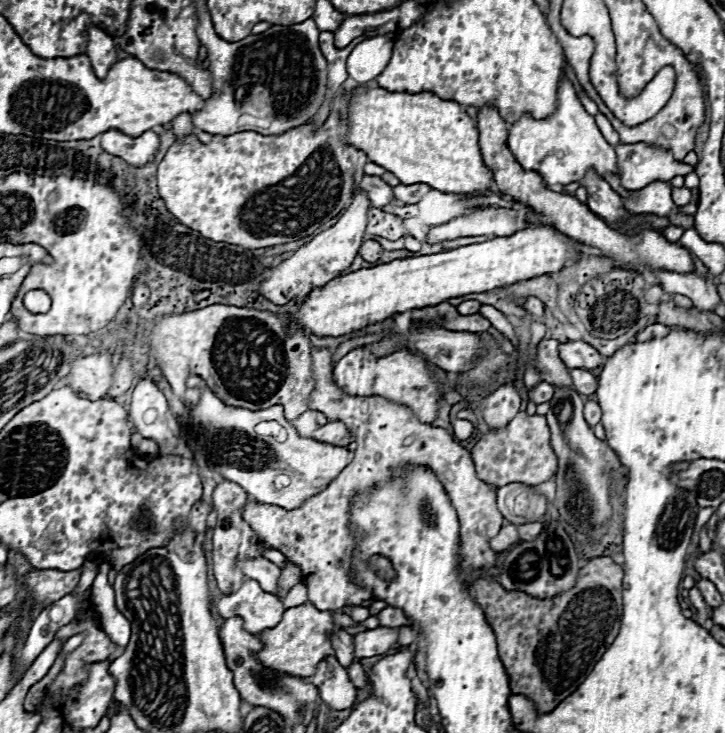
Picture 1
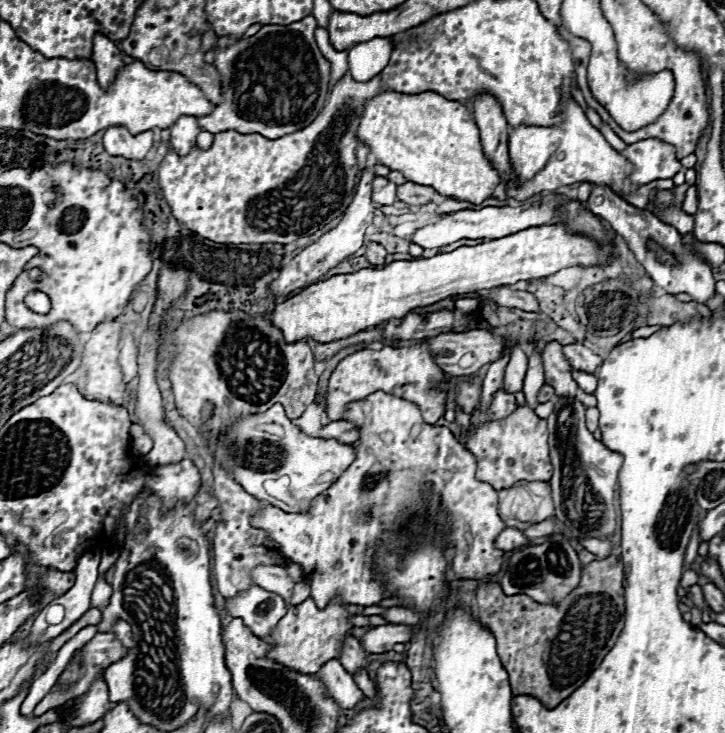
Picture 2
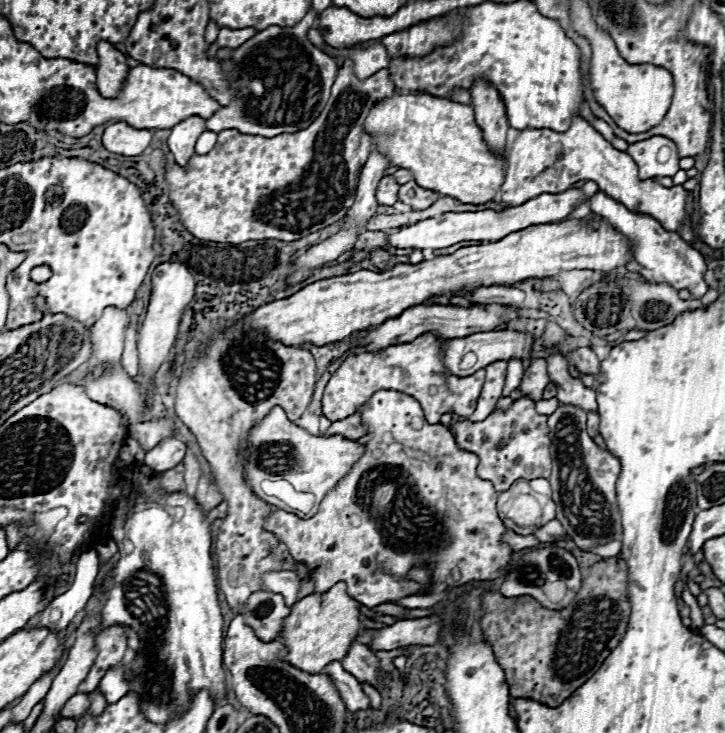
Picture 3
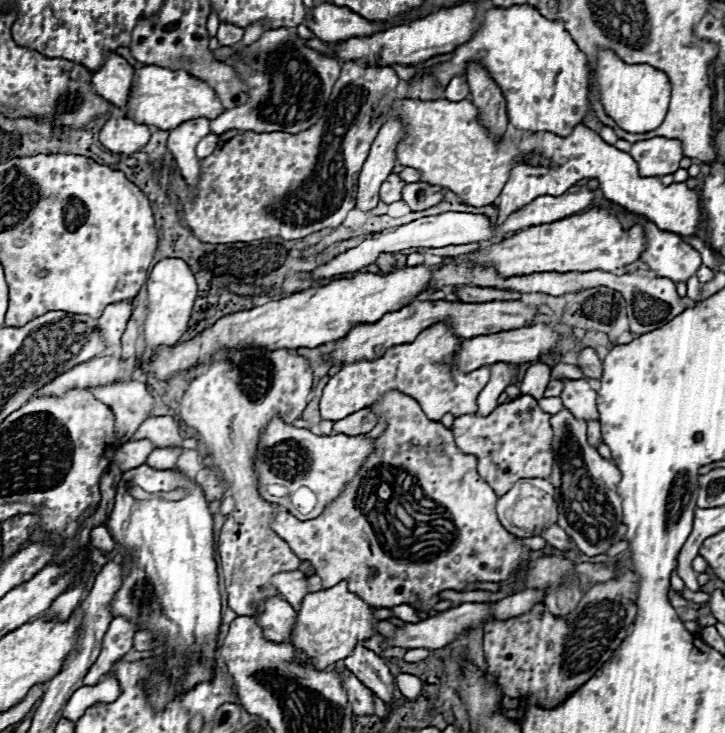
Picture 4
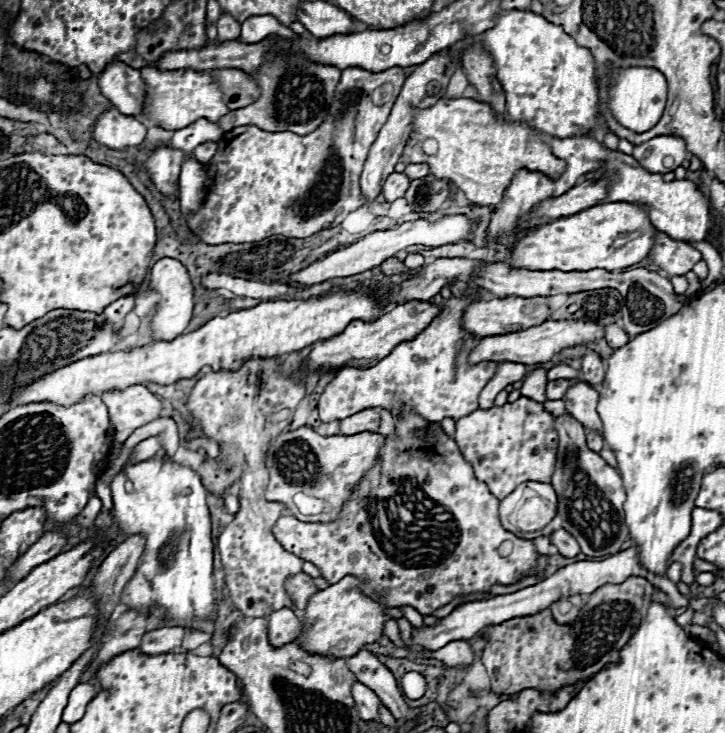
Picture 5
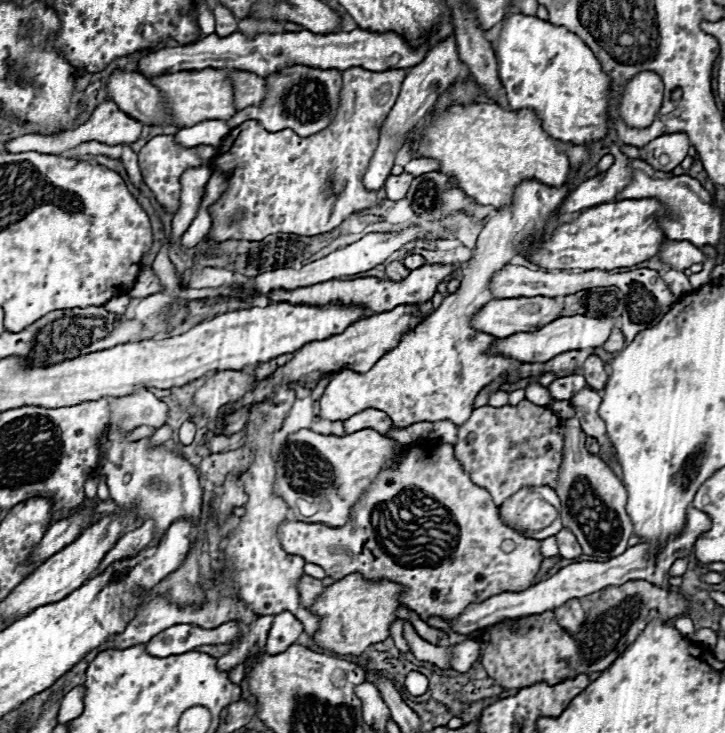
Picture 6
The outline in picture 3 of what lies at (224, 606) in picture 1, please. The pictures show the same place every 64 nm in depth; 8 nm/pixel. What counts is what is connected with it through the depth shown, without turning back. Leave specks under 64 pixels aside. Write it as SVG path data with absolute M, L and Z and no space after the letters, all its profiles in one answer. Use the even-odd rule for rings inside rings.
M260 590L246 600L244 612L240 614L244 616L244 622L254 628L260 640L272 642L280 636L282 620L290 614L290 608L280 594Z

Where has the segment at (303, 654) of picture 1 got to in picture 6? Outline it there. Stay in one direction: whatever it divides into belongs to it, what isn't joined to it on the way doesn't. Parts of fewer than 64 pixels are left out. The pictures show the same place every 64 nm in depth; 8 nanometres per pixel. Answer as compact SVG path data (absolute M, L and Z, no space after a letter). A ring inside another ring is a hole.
M348 574L342 580L328 586L316 602L310 606L310 612L320 616L320 628L312 636L312 644L334 654L352 654L360 656L366 646L382 642L390 636L388 628L396 620L394 612L400 606L398 594L402 586L394 582L368 582L360 574Z

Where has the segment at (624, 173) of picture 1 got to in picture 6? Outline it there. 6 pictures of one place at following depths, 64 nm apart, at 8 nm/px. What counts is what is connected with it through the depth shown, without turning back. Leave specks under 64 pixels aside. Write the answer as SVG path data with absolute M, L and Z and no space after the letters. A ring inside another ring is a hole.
M662 134L640 148L640 158L656 170L672 172L688 156L686 134Z

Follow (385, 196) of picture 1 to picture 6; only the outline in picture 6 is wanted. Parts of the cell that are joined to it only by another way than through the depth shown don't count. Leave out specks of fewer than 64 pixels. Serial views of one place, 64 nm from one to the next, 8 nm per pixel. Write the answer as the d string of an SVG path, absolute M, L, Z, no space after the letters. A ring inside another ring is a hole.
M402 172L398 176L388 176L388 180L384 184L384 190L386 190L388 200L394 200L394 202L396 200L402 200L406 196L412 180L414 180L414 176L412 174L406 174L406 172Z

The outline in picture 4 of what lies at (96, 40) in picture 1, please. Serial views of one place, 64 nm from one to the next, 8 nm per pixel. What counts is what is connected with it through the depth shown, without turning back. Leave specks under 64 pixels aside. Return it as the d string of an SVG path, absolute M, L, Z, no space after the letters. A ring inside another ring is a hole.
M106 52L104 64L98 72L94 72L92 82L102 98L116 106L124 106L134 82L134 68L128 64L126 70L126 60L122 56L118 56L116 52Z

